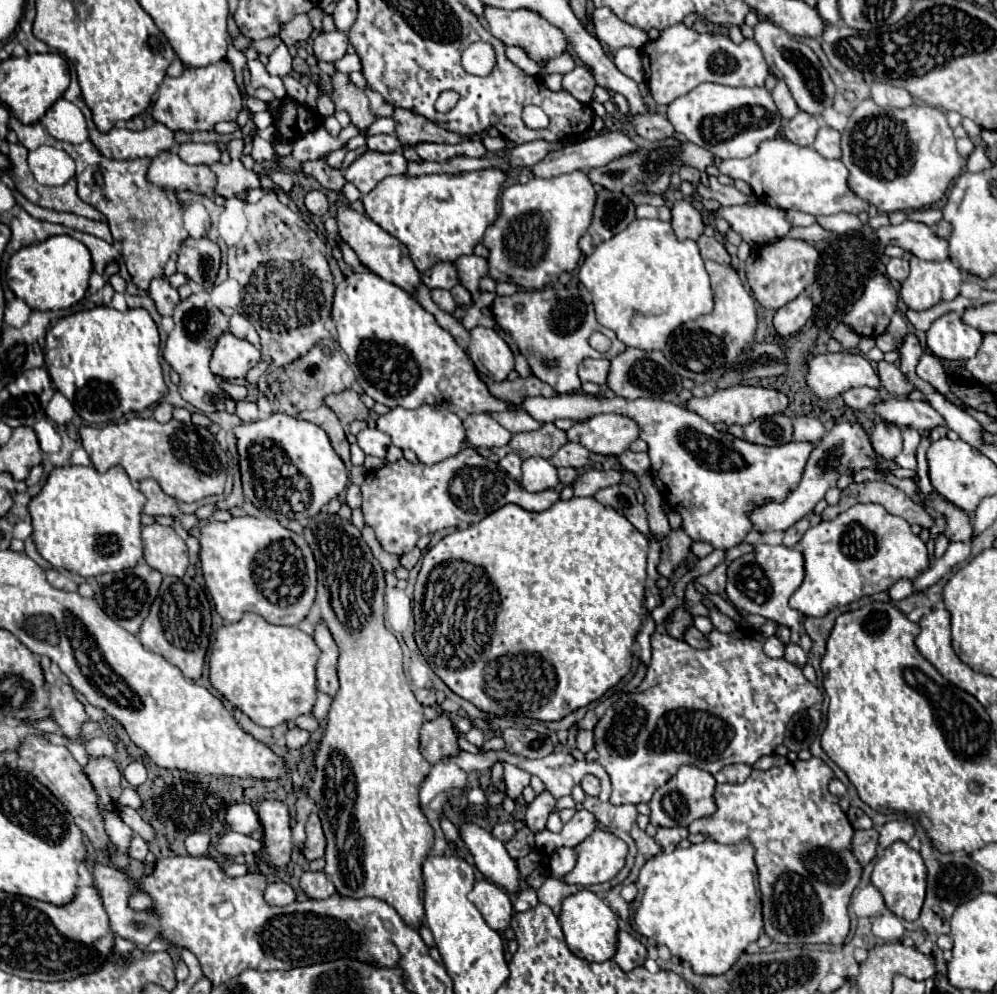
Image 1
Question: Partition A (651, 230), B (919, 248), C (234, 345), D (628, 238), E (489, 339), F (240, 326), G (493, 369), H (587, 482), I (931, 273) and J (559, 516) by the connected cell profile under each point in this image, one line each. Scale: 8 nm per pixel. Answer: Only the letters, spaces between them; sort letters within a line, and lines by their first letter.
A D
B
C
E G
F
H
I
J

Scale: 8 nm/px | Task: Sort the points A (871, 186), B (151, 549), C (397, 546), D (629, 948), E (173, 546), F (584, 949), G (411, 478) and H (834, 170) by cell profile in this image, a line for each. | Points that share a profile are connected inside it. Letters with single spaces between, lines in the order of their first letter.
A
B E
C G
D
F
H

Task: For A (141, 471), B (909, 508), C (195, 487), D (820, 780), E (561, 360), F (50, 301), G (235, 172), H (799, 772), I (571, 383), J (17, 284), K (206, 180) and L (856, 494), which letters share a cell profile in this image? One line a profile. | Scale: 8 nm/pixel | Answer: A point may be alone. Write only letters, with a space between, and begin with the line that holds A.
A C
B L
D H
E I
F J
G
K

